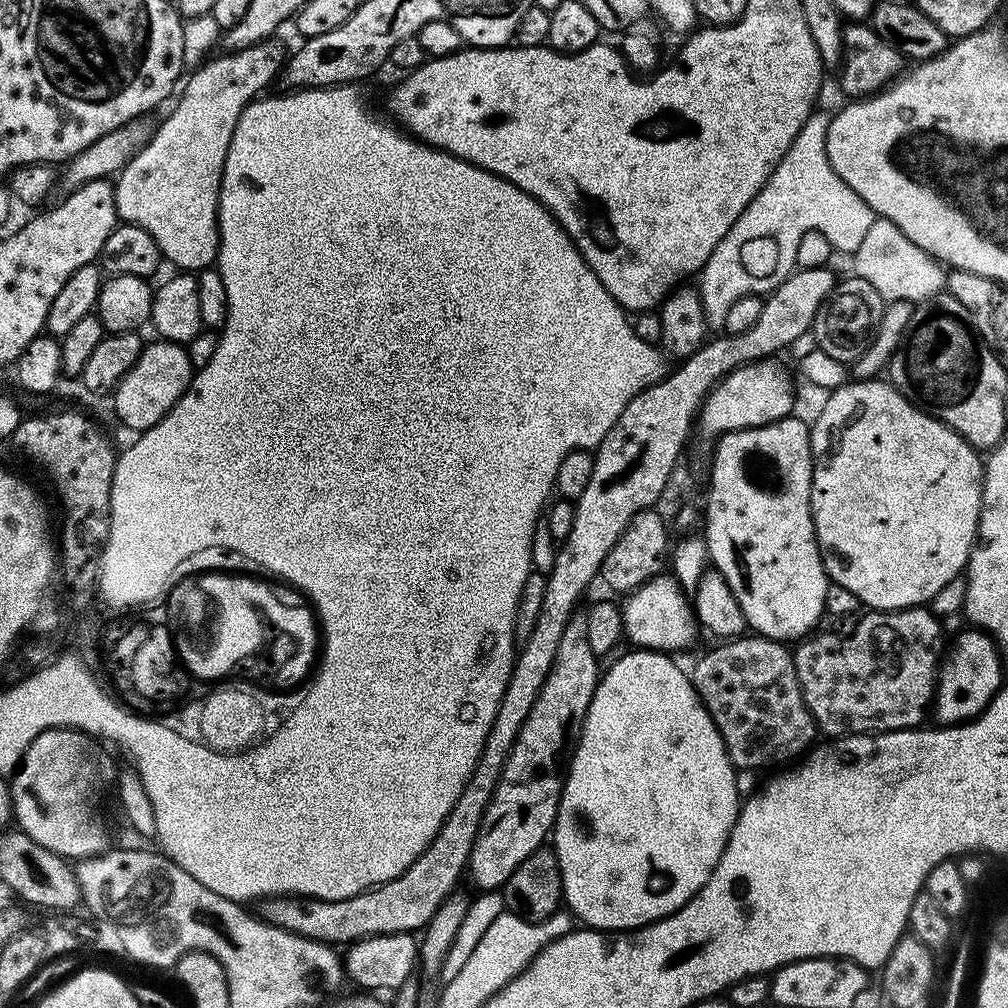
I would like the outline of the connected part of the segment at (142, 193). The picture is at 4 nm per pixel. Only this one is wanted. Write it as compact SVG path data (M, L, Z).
M276 38L259 40L248 48L238 48L224 54L228 56L213 55L205 59L204 63L193 71L196 73L188 81L183 81L178 92L180 101L173 106L172 113L124 165L118 176L120 181L115 181L119 219L147 230L154 242L158 242L161 257L167 263L169 260L170 263L177 264L180 267L177 269L185 273L199 274L217 263L220 254L220 183L224 177L226 154L230 150L232 135L244 107L257 99L275 76L277 79L281 75L286 63L286 51L284 52L278 41Z

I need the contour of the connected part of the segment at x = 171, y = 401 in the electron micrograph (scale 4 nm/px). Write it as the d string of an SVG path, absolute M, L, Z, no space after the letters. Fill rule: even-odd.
M159 338L145 343L138 362L122 378L122 382L116 387L114 401L116 400L116 416L128 428L133 428L133 433L145 432L153 428L158 421L171 412L172 407L182 398L182 394L188 389L194 375L192 360L188 357L189 349L183 344L176 344L173 340L161 340Z

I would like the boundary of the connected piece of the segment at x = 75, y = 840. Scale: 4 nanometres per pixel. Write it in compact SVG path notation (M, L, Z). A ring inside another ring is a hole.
M70 727L48 728L44 732L38 734L38 736L30 742L29 748L26 750L23 758L21 758L19 767L10 780L10 787L12 789L12 815L15 823L20 823L17 824L19 831L24 832L32 838L34 842L40 843L46 849L54 851L57 855L65 858L73 858L72 856L76 856L75 858L98 856L101 852L105 851L106 848L106 844L104 844L104 824L100 821L100 812L96 807L100 804L100 791L102 791L108 783L110 783L110 785L113 783L114 769L112 770L111 762L100 753L99 746L92 740L95 739L83 730Z

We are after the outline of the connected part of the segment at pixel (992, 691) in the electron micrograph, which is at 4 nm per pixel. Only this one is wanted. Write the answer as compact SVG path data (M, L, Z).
M983 630L967 631L957 638L952 649L947 649L936 677L934 716L936 712L940 719L937 721L944 726L976 719L1005 683L1005 665L1001 661L1000 649L996 647L995 640Z

